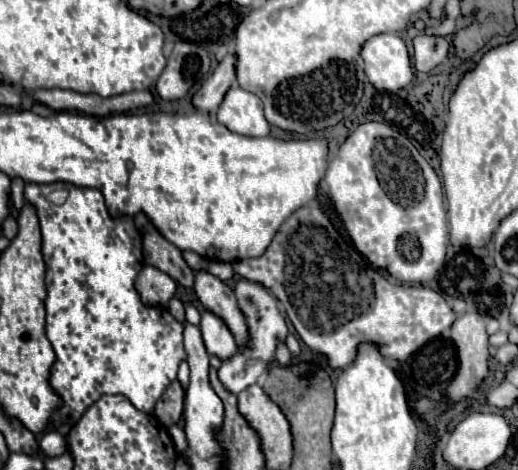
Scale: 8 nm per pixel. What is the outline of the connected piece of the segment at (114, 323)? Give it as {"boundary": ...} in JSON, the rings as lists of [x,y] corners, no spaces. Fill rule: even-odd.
{"boundary":[[[56,182],[56,184],[26,184],[24,186],[24,198],[26,198],[28,204],[32,204],[36,208],[36,214],[40,218],[40,228],[42,228],[42,256],[44,256],[44,262],[46,262],[46,288],[48,288],[48,296],[46,296],[46,336],[48,336],[54,352],[56,352],[56,362],[52,366],[50,384],[52,384],[54,392],[64,402],[64,406],[60,408],[60,414],[64,416],[64,420],[78,420],[84,414],[84,410],[88,410],[88,406],[92,402],[96,402],[100,396],[104,396],[104,394],[124,394],[138,410],[152,412],[154,404],[158,402],[158,398],[162,396],[166,386],[172,380],[176,380],[178,366],[186,358],[184,342],[182,342],[182,338],[184,338],[182,336],[184,334],[184,324],[174,320],[174,316],[166,308],[144,306],[140,296],[138,296],[138,292],[134,290],[134,280],[136,280],[136,274],[144,266],[144,256],[142,256],[142,240],[140,240],[140,234],[134,228],[132,218],[130,216],[112,218],[108,214],[108,210],[106,210],[104,196],[102,196],[100,190],[96,190],[96,188],[70,188],[64,182]],[[58,188],[68,188],[70,190],[70,196],[68,196],[68,200],[62,206],[54,206],[52,202],[46,200],[46,196],[52,190],[58,190]]]}

